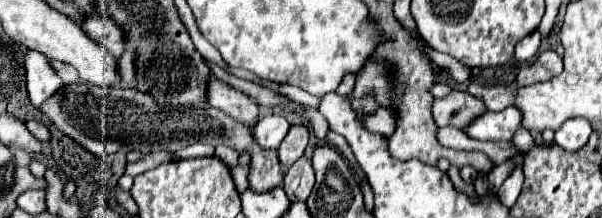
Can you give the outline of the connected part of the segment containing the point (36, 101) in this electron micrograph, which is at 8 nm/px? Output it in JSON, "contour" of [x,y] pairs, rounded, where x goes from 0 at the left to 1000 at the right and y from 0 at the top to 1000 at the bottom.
{"contour":[[[45,229],[38,303],[42,303],[48,468],[65,495],[68,468],[75,468],[81,440],[88,440],[91,413],[105,394],[105,376],[81,303],[81,275],[71,248],[61,248],[58,229]]]}

